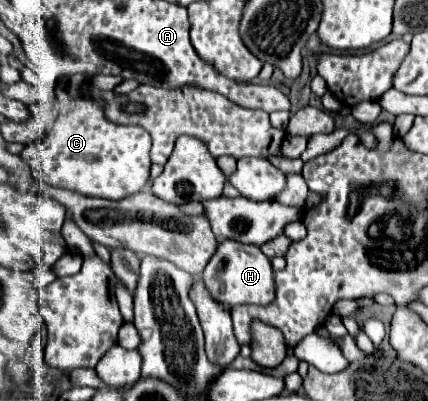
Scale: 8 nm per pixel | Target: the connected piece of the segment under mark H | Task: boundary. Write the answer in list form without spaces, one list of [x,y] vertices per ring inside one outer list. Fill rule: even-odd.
[[[224,240],[218,244],[216,254],[210,258],[202,282],[210,296],[232,310],[238,304],[270,304],[276,298],[276,284],[274,284],[274,270],[270,258],[254,244],[240,244],[236,240]]]

